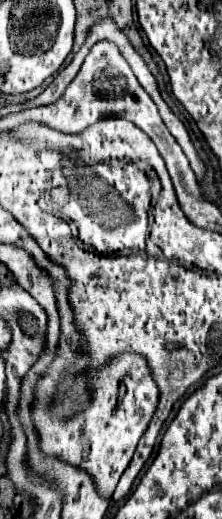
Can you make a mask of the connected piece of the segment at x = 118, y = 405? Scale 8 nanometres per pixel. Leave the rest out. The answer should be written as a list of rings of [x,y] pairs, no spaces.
[[[138,354],[118,356],[114,362],[106,364],[98,372],[94,372],[94,380],[96,382],[92,382],[92,404],[88,410],[72,416],[70,420],[66,420],[62,424],[58,424],[54,418],[50,418],[52,412],[46,412],[44,406],[34,404],[32,422],[34,422],[34,428],[36,428],[38,438],[40,438],[42,454],[54,456],[60,462],[66,462],[70,466],[82,468],[92,478],[92,482],[96,482],[98,494],[102,498],[110,498],[120,476],[122,476],[122,472],[128,468],[128,464],[132,460],[132,454],[136,450],[140,436],[144,434],[144,430],[150,424],[150,418],[152,418],[156,404],[158,404],[158,386],[150,376],[150,370],[148,370],[144,358],[140,358]]]

